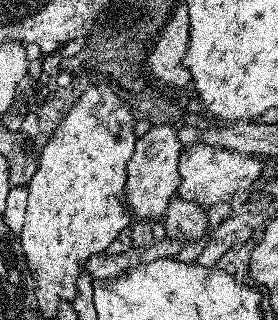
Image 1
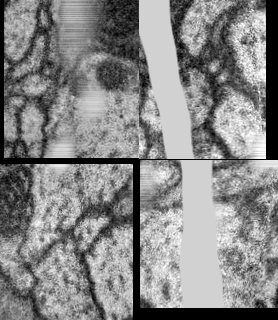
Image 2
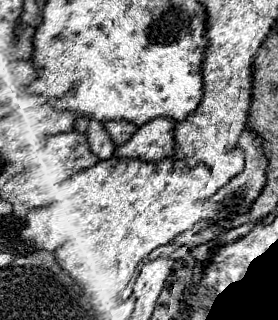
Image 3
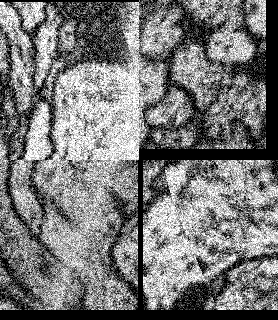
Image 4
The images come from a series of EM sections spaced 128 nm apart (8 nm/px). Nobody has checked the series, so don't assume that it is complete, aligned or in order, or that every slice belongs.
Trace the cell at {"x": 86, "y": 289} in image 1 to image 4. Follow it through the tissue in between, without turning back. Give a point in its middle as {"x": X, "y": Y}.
{"x": 131, "y": 186}

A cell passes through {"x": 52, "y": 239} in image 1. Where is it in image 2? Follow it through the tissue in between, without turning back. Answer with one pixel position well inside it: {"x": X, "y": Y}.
{"x": 102, "y": 134}

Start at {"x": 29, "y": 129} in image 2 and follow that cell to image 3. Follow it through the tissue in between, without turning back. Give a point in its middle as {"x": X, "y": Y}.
{"x": 147, "y": 284}

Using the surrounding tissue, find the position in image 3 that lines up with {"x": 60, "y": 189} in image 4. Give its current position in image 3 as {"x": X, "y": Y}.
{"x": 177, "y": 203}

